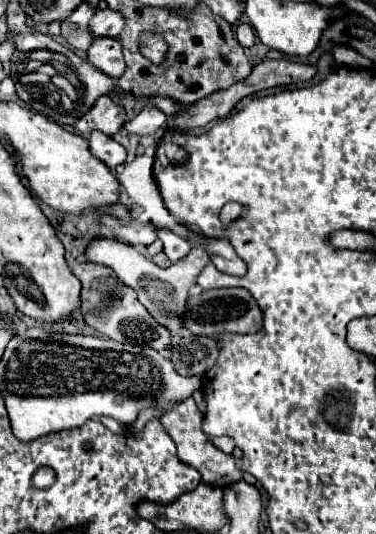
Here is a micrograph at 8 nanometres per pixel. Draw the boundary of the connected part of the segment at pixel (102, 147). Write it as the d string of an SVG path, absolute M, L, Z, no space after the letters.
M90 131L88 143L90 143L90 151L98 159L102 159L110 169L126 161L126 149L120 143L116 143L112 137L104 135L102 131Z

